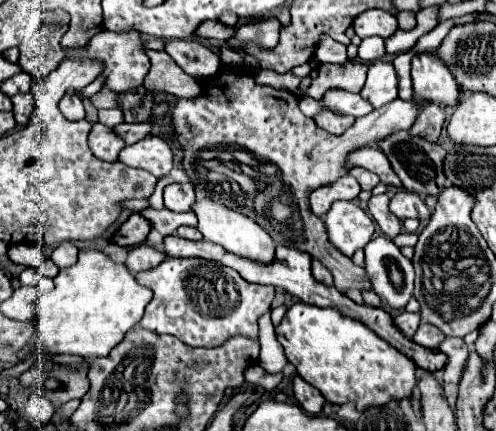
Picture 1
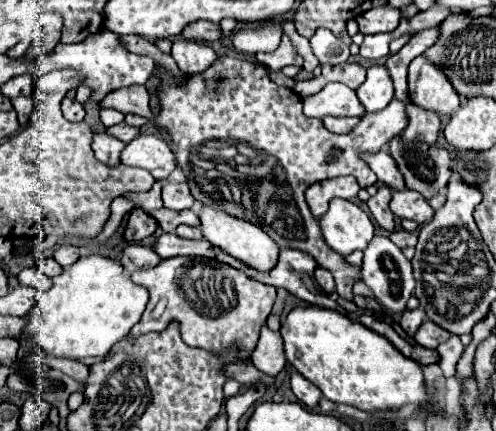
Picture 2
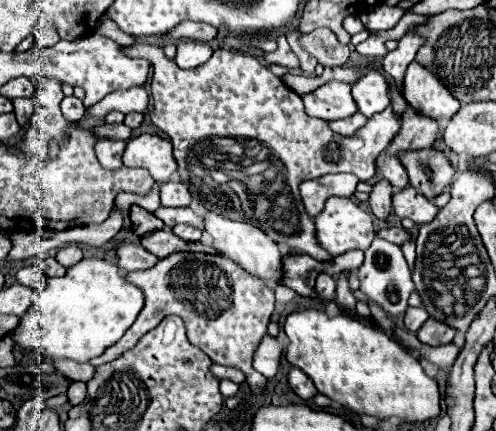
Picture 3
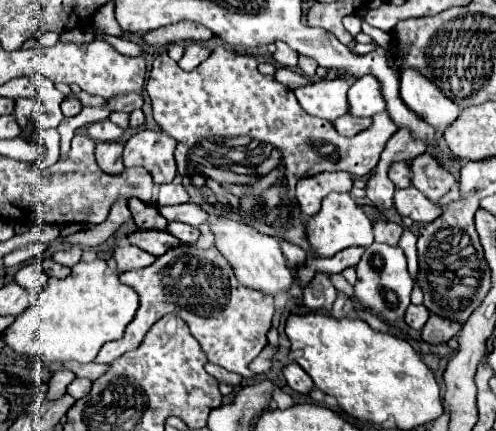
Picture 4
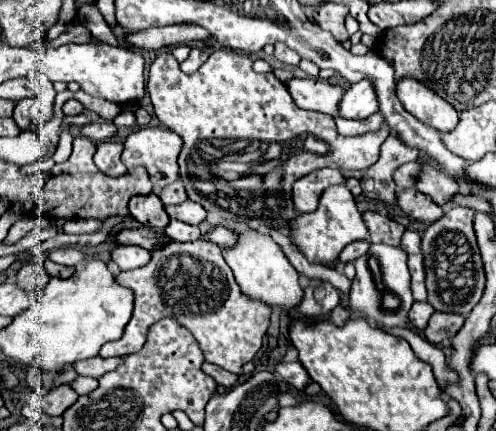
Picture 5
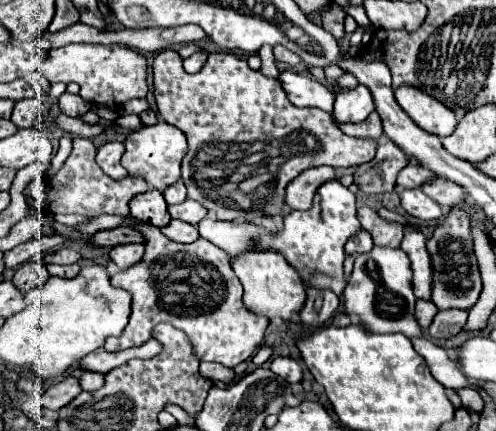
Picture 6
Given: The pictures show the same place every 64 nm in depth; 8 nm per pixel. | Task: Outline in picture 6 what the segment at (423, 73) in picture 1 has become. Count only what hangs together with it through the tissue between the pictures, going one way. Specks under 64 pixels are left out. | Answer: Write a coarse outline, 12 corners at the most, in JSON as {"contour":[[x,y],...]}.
{"contour":[[416,86],[396,88],[402,110],[426,132],[452,134],[456,116]]}

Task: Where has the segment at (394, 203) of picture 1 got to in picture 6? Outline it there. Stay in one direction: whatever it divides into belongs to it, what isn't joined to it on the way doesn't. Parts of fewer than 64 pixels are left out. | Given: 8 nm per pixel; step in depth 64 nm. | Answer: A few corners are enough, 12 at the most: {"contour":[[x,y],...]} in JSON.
{"contour":[[402,190],[400,204],[410,216],[438,220],[442,208],[422,192]]}

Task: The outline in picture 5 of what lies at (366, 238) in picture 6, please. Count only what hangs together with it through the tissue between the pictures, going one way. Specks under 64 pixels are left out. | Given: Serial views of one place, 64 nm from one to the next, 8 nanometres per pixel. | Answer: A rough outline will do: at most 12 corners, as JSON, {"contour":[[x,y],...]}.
{"contour":[[352,242],[340,252],[336,264],[340,268],[346,262],[354,262],[370,248],[370,242]]}

